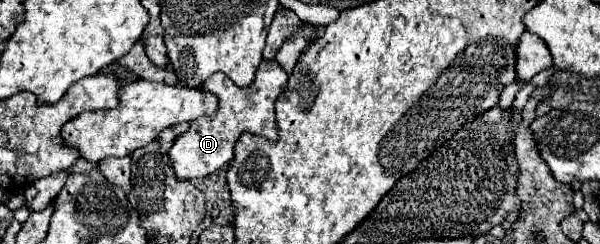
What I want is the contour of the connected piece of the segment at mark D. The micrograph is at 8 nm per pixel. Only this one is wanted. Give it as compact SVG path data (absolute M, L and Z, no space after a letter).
M263 61L257 69L255 81L249 87L237 87L229 77L223 73L215 73L209 77L207 83L201 87L203 91L213 91L219 107L213 117L199 117L191 121L191 127L187 133L179 135L175 145L169 151L171 167L175 171L175 177L181 181L189 181L195 177L207 177L215 173L219 167L227 165L233 159L233 141L241 133L253 133L263 135L269 141L277 141L277 125L275 125L275 101L277 97L287 89L287 73L281 71L281 65L275 61Z

